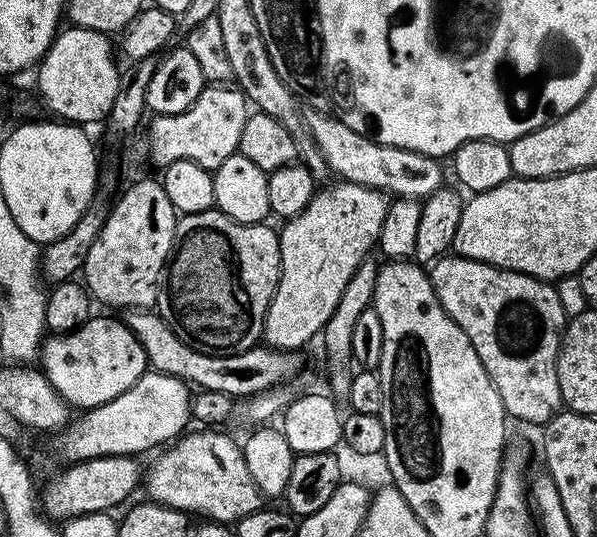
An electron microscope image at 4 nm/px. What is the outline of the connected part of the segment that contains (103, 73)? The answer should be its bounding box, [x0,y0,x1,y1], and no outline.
[36,25,122,125]

